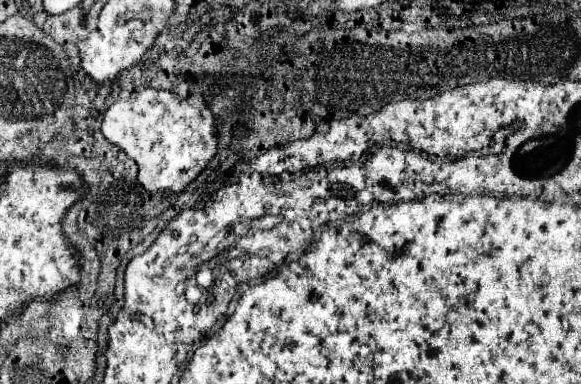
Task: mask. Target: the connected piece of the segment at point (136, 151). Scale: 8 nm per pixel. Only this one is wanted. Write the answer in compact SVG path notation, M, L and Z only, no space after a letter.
M207 77L196 79L186 101L181 103L169 91L145 87L133 99L119 99L107 109L101 133L137 163L137 179L149 193L161 189L183 191L213 159L217 151L215 117L203 97L211 83L214 82Z

